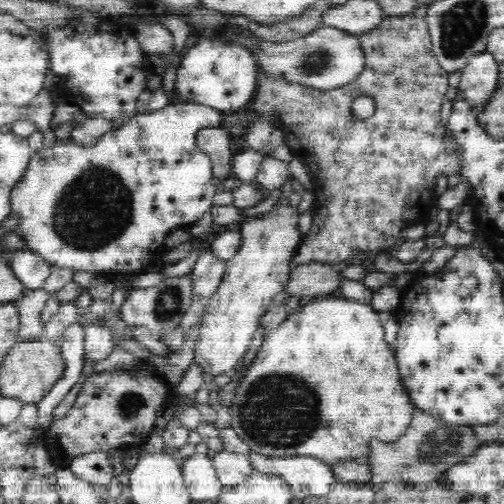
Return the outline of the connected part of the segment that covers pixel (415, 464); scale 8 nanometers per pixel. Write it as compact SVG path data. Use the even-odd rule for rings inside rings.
M416 410L409 428L398 441L380 443L374 440L370 443L371 450L366 456L371 472L370 483L377 488L392 478L410 480L416 484L441 479L449 468L469 459L484 444L477 439L470 425L449 424L441 419L434 419L428 412Z

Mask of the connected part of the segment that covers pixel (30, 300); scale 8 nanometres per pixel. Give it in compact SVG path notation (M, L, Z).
M43 288L23 292L22 298L12 302L20 309L20 331L18 338L22 341L30 341L42 336L45 324L42 323L42 308L50 300L50 293Z

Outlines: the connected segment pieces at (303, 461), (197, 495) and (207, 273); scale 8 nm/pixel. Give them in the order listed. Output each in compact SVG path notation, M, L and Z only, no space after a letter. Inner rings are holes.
M251 452L249 459L256 472L272 473L285 480L290 493L294 494L294 500L308 496L327 497L336 480L330 465L314 456L279 457Z
M194 453L181 461L186 489L193 503L214 502L224 490L220 484L212 459L203 453Z
M210 248L199 252L192 271L193 296L210 298L216 292L225 273L225 262L218 260Z

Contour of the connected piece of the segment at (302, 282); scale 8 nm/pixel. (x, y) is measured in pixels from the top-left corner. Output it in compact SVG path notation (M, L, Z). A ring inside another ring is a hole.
M310 262L304 266L297 265L290 271L288 286L284 287L284 291L289 296L318 298L318 294L336 290L342 281L342 276L330 266L324 266L322 262Z

